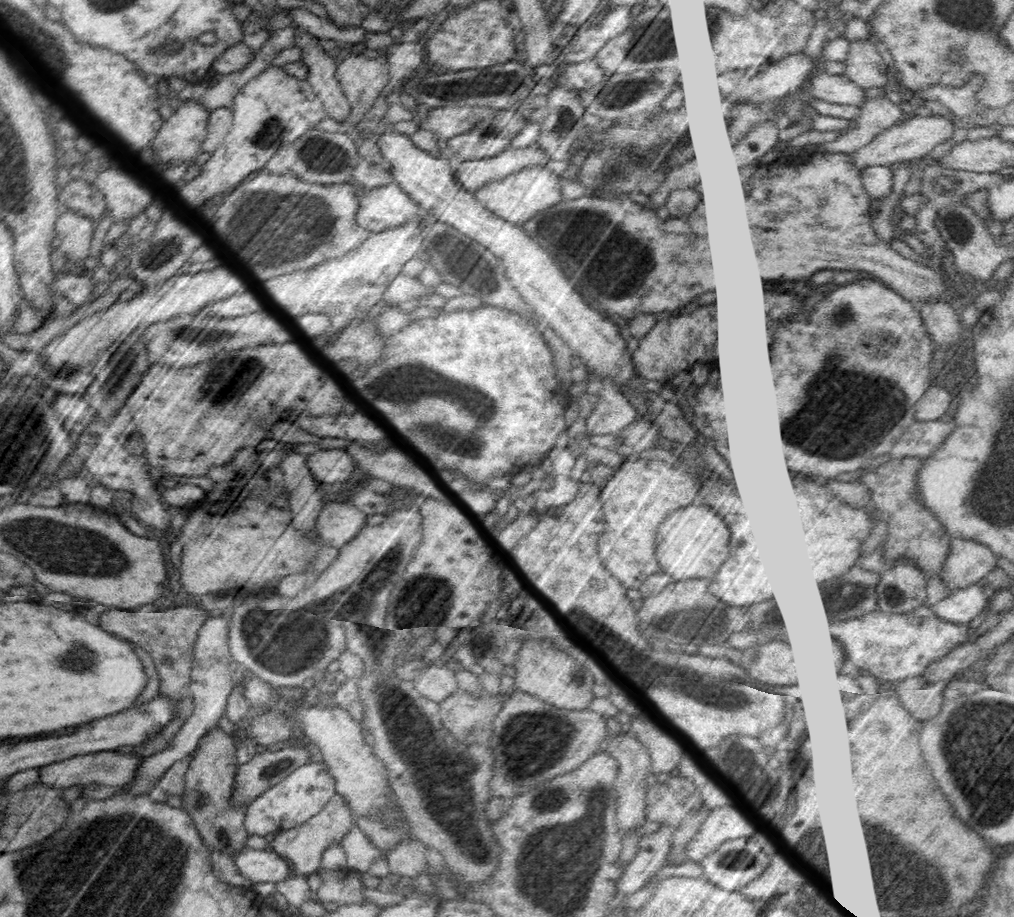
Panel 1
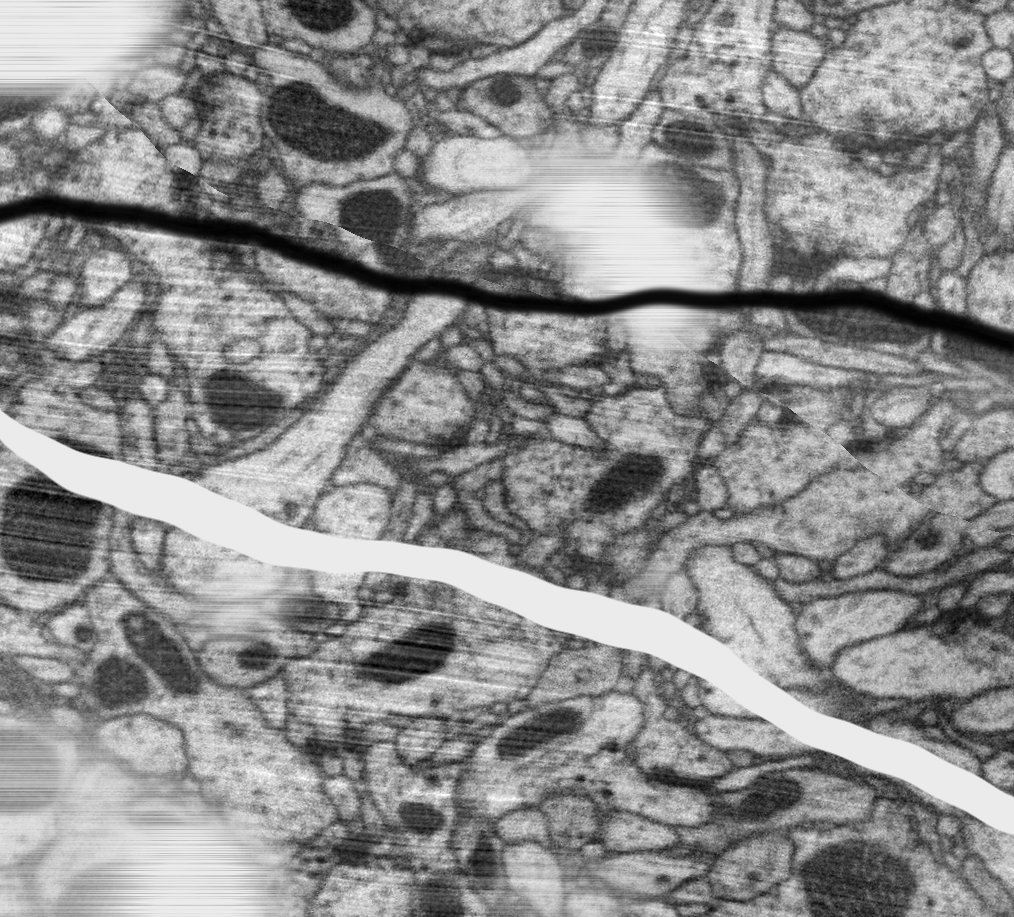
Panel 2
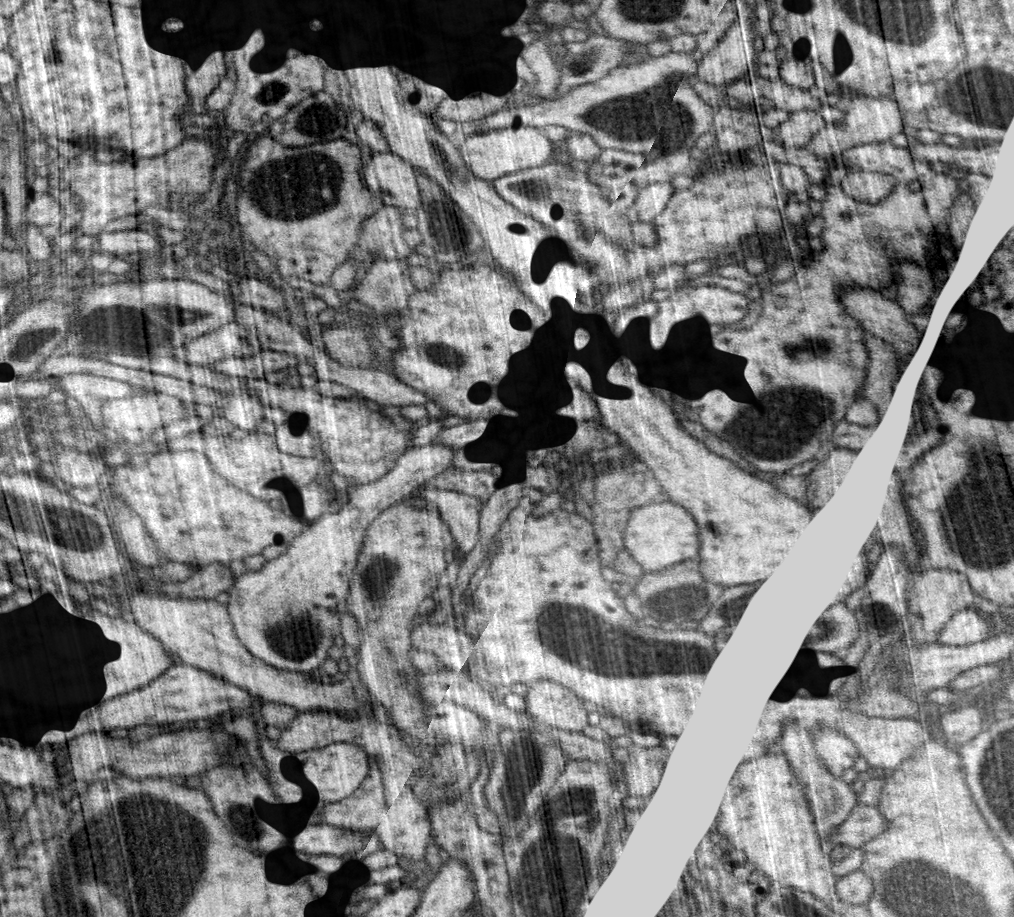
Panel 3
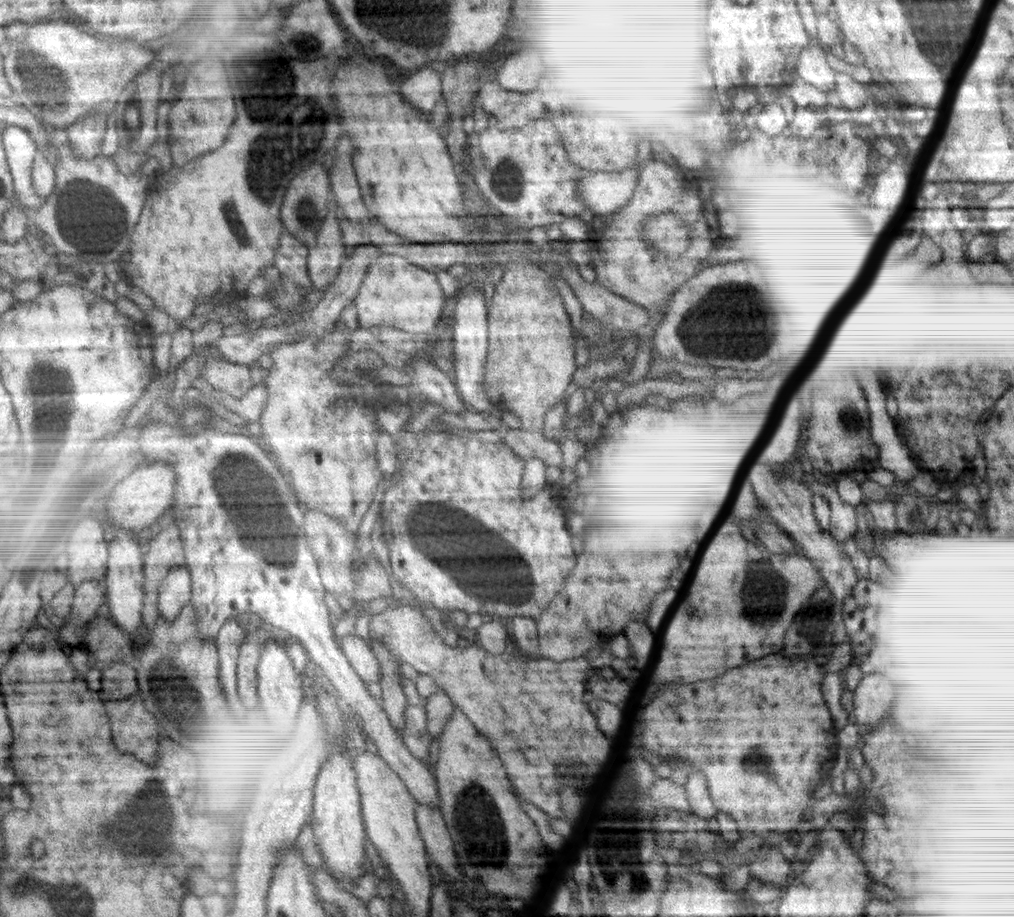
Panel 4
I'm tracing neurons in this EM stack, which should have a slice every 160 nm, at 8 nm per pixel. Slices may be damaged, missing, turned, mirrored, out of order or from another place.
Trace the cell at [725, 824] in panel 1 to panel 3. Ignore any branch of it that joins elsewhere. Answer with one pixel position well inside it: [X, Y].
[865, 823]

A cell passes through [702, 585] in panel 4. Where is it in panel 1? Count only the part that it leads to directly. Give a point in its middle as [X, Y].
[269, 230]

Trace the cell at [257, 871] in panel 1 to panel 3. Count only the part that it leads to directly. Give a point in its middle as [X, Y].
[326, 839]

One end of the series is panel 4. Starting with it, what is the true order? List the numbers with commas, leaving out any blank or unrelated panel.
4, 2, 3, 1

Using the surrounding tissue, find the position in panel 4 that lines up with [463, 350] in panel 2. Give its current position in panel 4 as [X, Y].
[584, 386]

